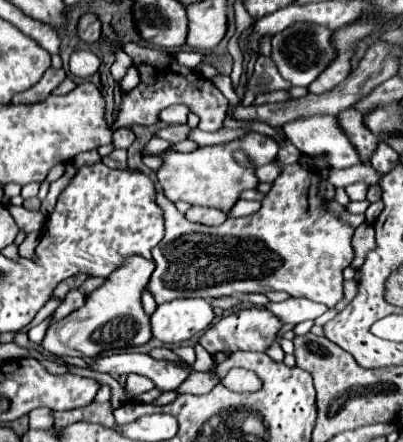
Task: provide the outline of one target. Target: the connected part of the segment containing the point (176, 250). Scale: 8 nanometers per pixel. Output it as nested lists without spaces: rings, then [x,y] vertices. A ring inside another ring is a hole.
[[[299,163],[281,167],[279,179],[273,181],[271,191],[265,195],[263,205],[257,213],[237,219],[227,219],[219,227],[207,227],[191,223],[177,211],[177,207],[167,201],[165,195],[157,193],[157,203],[165,211],[165,237],[153,249],[155,271],[147,289],[153,293],[157,305],[179,299],[179,297],[227,297],[227,295],[245,295],[245,293],[267,293],[267,291],[285,291],[291,297],[305,297],[327,307],[333,307],[343,299],[343,269],[353,261],[353,227],[341,221],[335,213],[327,211],[327,199],[319,197],[321,175],[317,171],[305,169]]]

